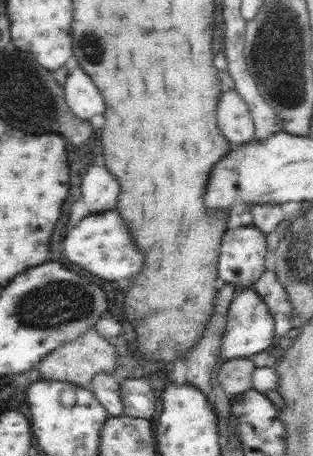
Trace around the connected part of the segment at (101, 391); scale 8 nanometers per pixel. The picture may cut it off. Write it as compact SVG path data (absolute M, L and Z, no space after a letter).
M100 372L93 377L90 390L107 409L110 416L124 414L124 404L120 395L120 380L109 372Z

